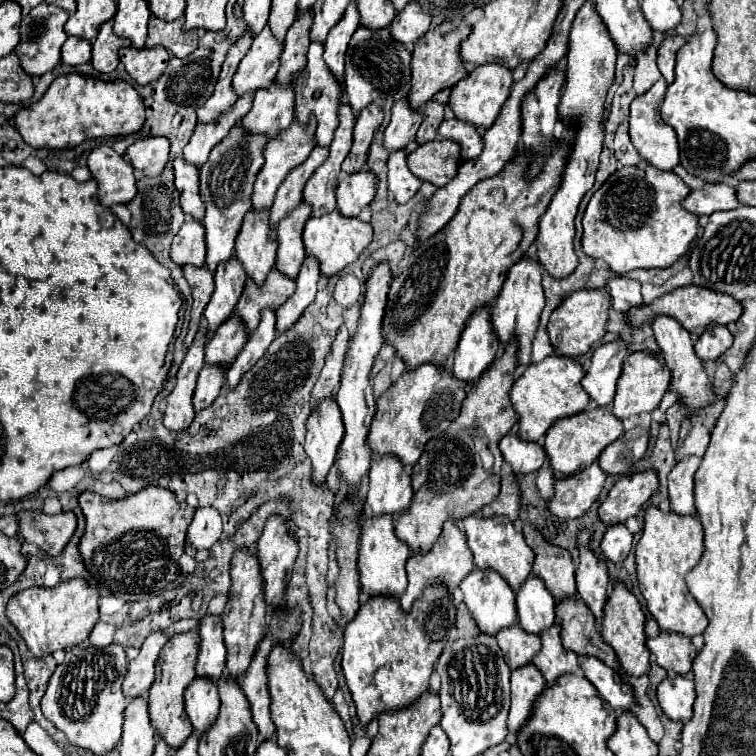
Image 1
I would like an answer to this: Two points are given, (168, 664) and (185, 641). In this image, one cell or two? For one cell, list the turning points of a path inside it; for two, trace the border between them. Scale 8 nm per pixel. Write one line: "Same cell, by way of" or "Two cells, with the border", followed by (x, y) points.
Same cell, by way of (177, 656)

